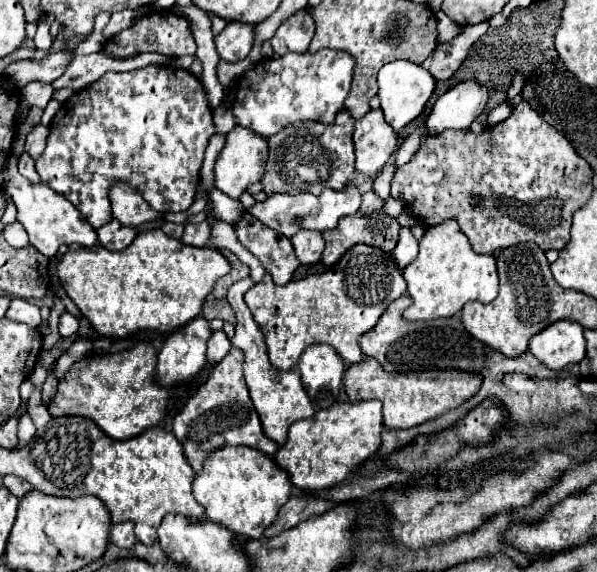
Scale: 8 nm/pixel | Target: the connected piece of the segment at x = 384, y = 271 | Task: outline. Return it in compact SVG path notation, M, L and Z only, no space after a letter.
M355 244L323 274L291 280L285 286L277 286L271 280L271 274L265 274L259 284L247 290L245 302L263 332L271 364L277 370L293 370L299 356L311 344L333 346L347 364L361 362L363 352L357 342L359 336L371 330L385 308L403 296L405 290L407 284L401 270L395 268L383 250L367 244Z

